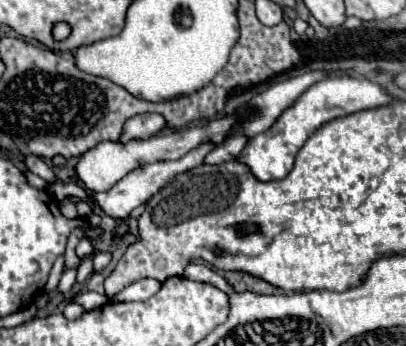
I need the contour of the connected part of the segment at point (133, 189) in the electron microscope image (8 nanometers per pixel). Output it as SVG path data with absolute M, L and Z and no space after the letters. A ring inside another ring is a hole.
M208 144L208 146L198 146L196 150L188 152L184 158L180 160L174 160L174 162L154 162L154 164L144 164L144 166L138 166L136 170L132 170L130 174L126 174L122 180L118 180L110 190L106 192L88 192L88 198L110 218L126 218L134 208L142 206L152 194L156 194L156 190L160 190L160 186L164 186L164 182L168 182L170 178L174 178L176 174L180 172L186 172L194 166L200 166L204 156L212 150L214 146Z

